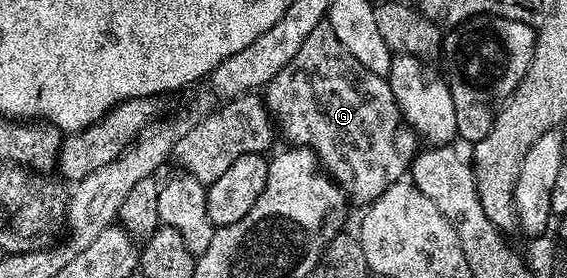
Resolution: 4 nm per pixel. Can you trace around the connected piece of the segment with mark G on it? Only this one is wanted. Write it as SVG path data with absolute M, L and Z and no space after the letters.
M325 19L320 25L313 27L313 31L309 31L308 37L305 38L305 43L301 43L301 51L297 51L297 55L293 55L293 59L289 59L289 63L285 63L285 67L281 67L281 71L277 71L277 75L273 75L271 82L265 86L265 100L267 102L267 110L270 111L282 140L284 137L287 143L290 143L292 146L311 150L315 154L316 159L318 159L319 164L323 166L324 173L347 194L354 204L356 201L360 207L370 205L389 187L393 187L399 181L404 180L408 176L416 153L420 152L421 149L419 138L416 137L407 120L401 115L401 111L397 107L397 99L393 99L393 91L389 87L387 78L369 71L369 67L361 67L361 63L357 63L357 59L344 47L341 39L337 39L337 35L331 29L331 24Z

